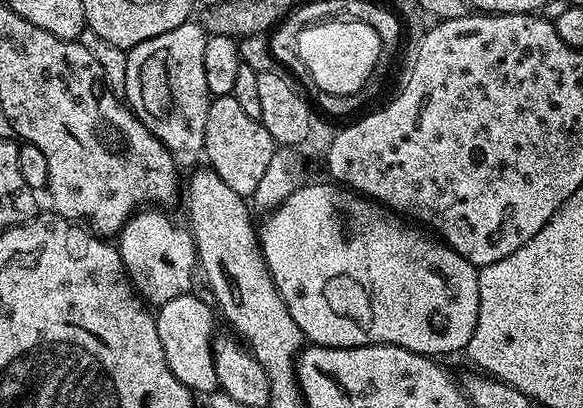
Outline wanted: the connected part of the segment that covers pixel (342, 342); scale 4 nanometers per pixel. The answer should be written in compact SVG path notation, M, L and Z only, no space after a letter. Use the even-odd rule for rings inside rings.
M329 181L318 182L315 186L303 184L294 190L286 200L260 222L260 245L262 255L270 269L272 280L288 308L292 312L292 320L302 329L302 337L307 343L316 346L331 346L332 348L348 348L349 346L399 346L417 354L439 356L438 354L454 354L465 351L467 344L472 340L472 332L476 332L478 319L478 305L480 292L478 291L478 270L471 262L464 260L455 250L435 240L425 238L421 229L407 224L399 215L391 212L387 207L338 184Z

